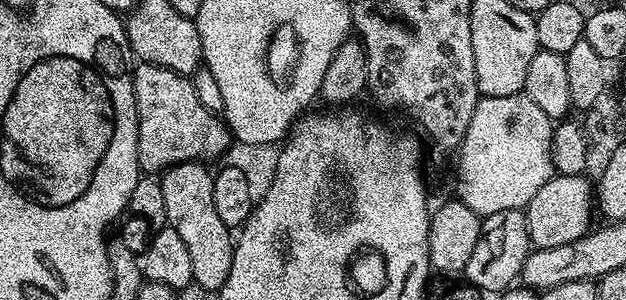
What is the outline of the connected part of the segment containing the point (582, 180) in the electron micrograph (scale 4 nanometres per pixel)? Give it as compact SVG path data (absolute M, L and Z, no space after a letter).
M559 173L553 174L550 181L546 181L546 185L542 185L542 189L538 189L538 193L534 193L534 197L528 203L526 214L528 216L528 242L533 248L541 247L542 249L554 249L554 245L566 245L566 241L578 241L578 237L587 235L592 223L592 211L594 215L594 187L593 184L587 183L587 178L584 175L561 175Z

